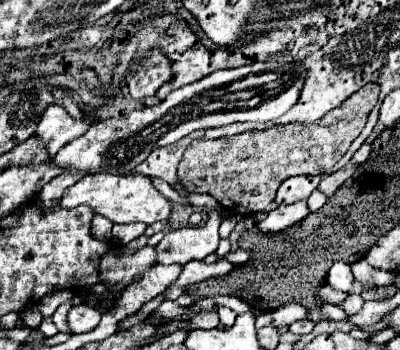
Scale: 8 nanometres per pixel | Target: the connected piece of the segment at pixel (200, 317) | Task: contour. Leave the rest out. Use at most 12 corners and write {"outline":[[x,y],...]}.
{"outline":[[200,311],[182,329],[218,327],[218,313]]}

